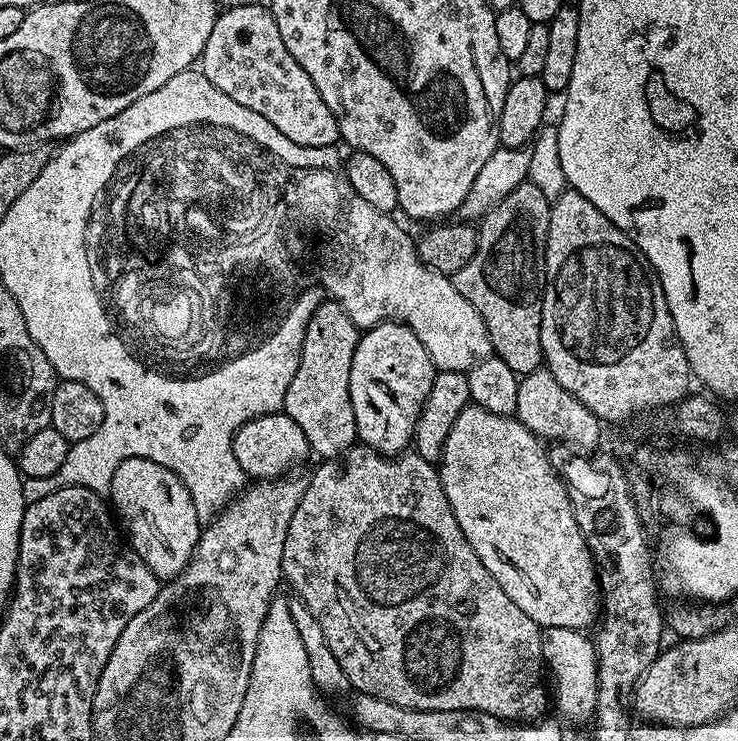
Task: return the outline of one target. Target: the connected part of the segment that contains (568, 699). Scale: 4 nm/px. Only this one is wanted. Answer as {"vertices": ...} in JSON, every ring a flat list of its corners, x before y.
{"vertices":[[546,628,543,629,540,638,546,672,554,689,554,708,557,708,565,716,563,719,568,722,584,719,587,721,595,710,595,646,588,636,587,638,584,636,587,635,579,628]]}

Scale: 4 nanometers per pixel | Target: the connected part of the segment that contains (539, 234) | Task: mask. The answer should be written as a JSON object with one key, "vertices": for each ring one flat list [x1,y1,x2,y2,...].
{"vertices":[[530,182,519,184,514,190,510,190,510,194,506,194,506,198,502,198,502,202,498,202,479,221,476,253,469,259,466,266,462,266,451,277,452,285,456,287,458,294,462,294,462,298,466,298,466,302,470,302,470,306,474,306,474,310,478,310,482,322,486,322,486,330,490,334,494,355,502,362,506,362,506,366,510,366,510,370,514,370,517,377,529,376,531,372,538,370,544,364,544,351,542,350,542,302,544,301,544,259,546,258,546,242,548,241,548,231,550,230,551,209,552,206,546,198,546,194,542,194,542,190,538,190,538,186,534,186]]}

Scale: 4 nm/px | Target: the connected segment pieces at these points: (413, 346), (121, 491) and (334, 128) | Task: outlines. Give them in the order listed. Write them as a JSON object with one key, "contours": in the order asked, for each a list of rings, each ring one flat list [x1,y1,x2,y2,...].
{"contours":[[[385,322,367,329,354,350,354,362,350,362,350,406,354,406,357,441,384,456,403,453,412,444,418,414,426,402,426,394,430,394,430,382,434,382,437,371,430,362,430,354,426,354,426,346,418,342,418,334,406,325]],[[126,458,126,462,122,462,118,470,114,470,114,478,110,482,108,492,115,519,138,558,142,558,142,562,150,566,150,570,161,582,176,579,187,568,202,531,200,515,194,510,194,498,190,498,190,490,186,490,182,478,166,470,166,466,150,462,150,458]],[[263,3,223,9,216,17,214,30,210,30,210,38,206,38,198,64,222,94,234,98,234,102,246,106,246,110,262,114,262,118,278,126,290,142,331,148,340,140,338,122,334,114,330,114,330,106,322,102,322,94,318,94,318,86,310,82,310,74,306,74,306,70,294,62,294,54,286,50,278,22,274,22,271,11,265,5,263,8]]]}

